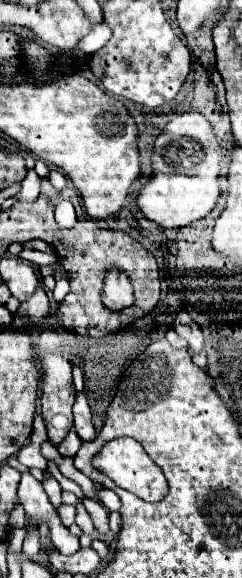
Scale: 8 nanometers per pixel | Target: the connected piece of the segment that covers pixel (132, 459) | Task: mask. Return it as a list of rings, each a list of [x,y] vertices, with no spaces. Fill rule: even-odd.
[[[115,438],[103,444],[103,448],[93,456],[91,464],[95,470],[109,476],[117,486],[143,498],[145,502],[159,502],[163,500],[163,496],[167,496],[167,480],[163,472],[157,468],[157,464],[145,454],[145,450],[133,438]]]

